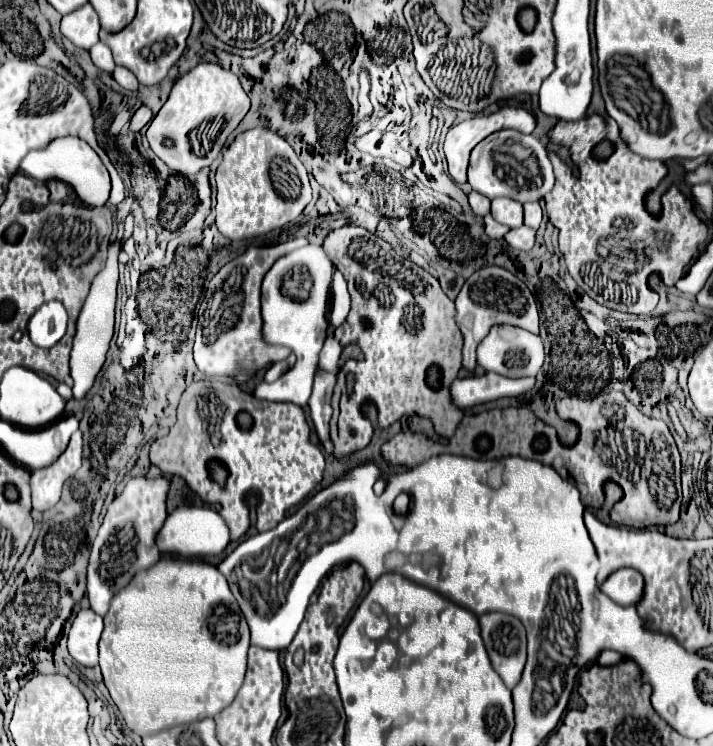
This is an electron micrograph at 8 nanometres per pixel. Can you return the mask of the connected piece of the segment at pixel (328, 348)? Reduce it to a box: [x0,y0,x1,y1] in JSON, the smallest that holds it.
[318,333,342,372]

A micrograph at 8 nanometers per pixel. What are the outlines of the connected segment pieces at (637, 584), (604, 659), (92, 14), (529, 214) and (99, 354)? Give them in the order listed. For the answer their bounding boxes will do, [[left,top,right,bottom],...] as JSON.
[[602,569,644,605],[598,650,624,666],[60,3,100,49],[524,203,542,229],[70,243,120,401]]

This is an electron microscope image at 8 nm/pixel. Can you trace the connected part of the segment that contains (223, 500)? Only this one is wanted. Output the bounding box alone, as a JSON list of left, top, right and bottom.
[150,381,324,541]

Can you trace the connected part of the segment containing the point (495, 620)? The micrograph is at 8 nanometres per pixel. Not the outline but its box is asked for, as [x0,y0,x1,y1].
[478,613,526,689]

